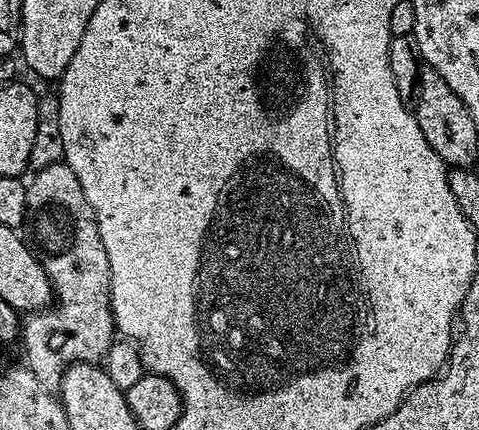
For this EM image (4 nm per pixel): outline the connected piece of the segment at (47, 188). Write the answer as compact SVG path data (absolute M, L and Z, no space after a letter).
M66 161L58 162L41 168L32 177L31 183L29 179L26 184L29 227L31 223L39 263L51 278L55 304L28 314L21 323L21 348L23 347L24 353L27 354L25 365L31 370L33 377L41 381L43 388L52 393L58 392L59 382L63 379L63 372L68 365L99 363L117 339L115 318L111 312L109 253L105 253L105 241L101 241L97 217L93 213L93 205L89 205L89 197L85 197L85 189L81 189L81 181L77 181L77 173L73 173Z

